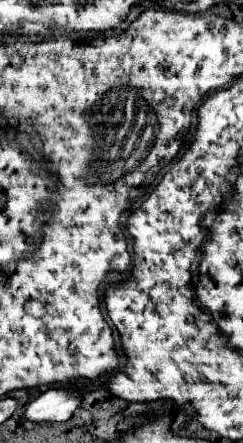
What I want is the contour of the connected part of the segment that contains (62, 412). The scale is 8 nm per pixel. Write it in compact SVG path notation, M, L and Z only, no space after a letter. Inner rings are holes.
M68 388L48 390L28 404L24 418L32 422L66 422L74 416L82 402L82 394Z

